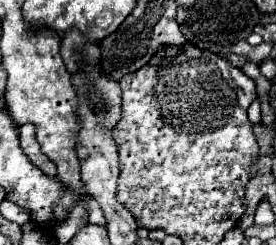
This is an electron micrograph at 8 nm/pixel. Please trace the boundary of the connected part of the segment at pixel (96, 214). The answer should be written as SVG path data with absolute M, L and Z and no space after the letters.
M85 195L83 201L85 201L87 209L89 209L89 222L91 224L105 225L106 219L103 217L103 211L101 211L101 207L95 203L95 199L89 199L89 197Z

